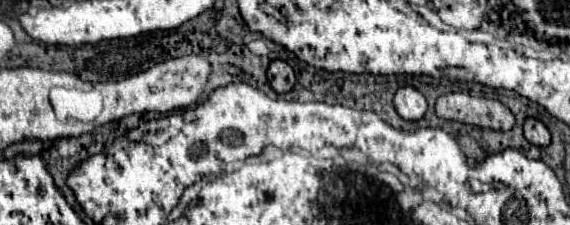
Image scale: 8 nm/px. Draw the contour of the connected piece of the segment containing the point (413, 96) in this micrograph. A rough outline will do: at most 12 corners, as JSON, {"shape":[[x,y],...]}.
{"shape":[[413,86],[399,88],[393,104],[405,120],[419,120],[425,96]]}

